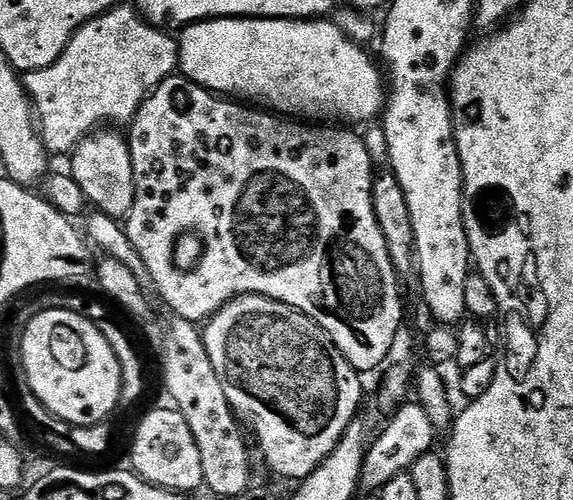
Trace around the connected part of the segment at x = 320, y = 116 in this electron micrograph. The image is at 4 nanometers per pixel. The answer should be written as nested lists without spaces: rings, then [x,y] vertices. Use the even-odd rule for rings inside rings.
[[[229,18],[226,20],[200,20],[196,24],[187,25],[179,33],[180,46],[179,71],[195,84],[201,84],[210,92],[215,92],[224,98],[235,98],[240,102],[247,102],[261,110],[267,110],[273,114],[279,114],[284,118],[295,118],[300,122],[339,122],[344,126],[356,126],[352,124],[367,125],[375,121],[381,115],[386,103],[386,80],[382,75],[382,68],[375,59],[367,56],[365,49],[356,44],[345,34],[337,24],[333,24],[324,18],[315,20],[266,20],[263,18]]]

